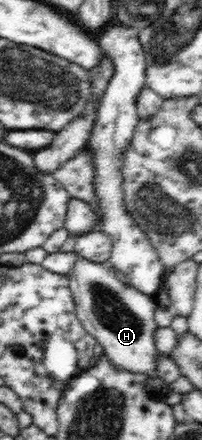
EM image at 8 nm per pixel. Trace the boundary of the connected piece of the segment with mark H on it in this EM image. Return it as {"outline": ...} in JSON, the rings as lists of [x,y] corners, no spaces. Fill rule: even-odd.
{"outline":[[[78,254],[67,276],[77,318],[103,347],[107,359],[119,369],[156,377],[156,355],[159,353],[154,346],[154,331],[159,327],[154,320],[156,299],[126,286],[118,280],[117,271],[110,271],[104,263],[94,263]]]}

